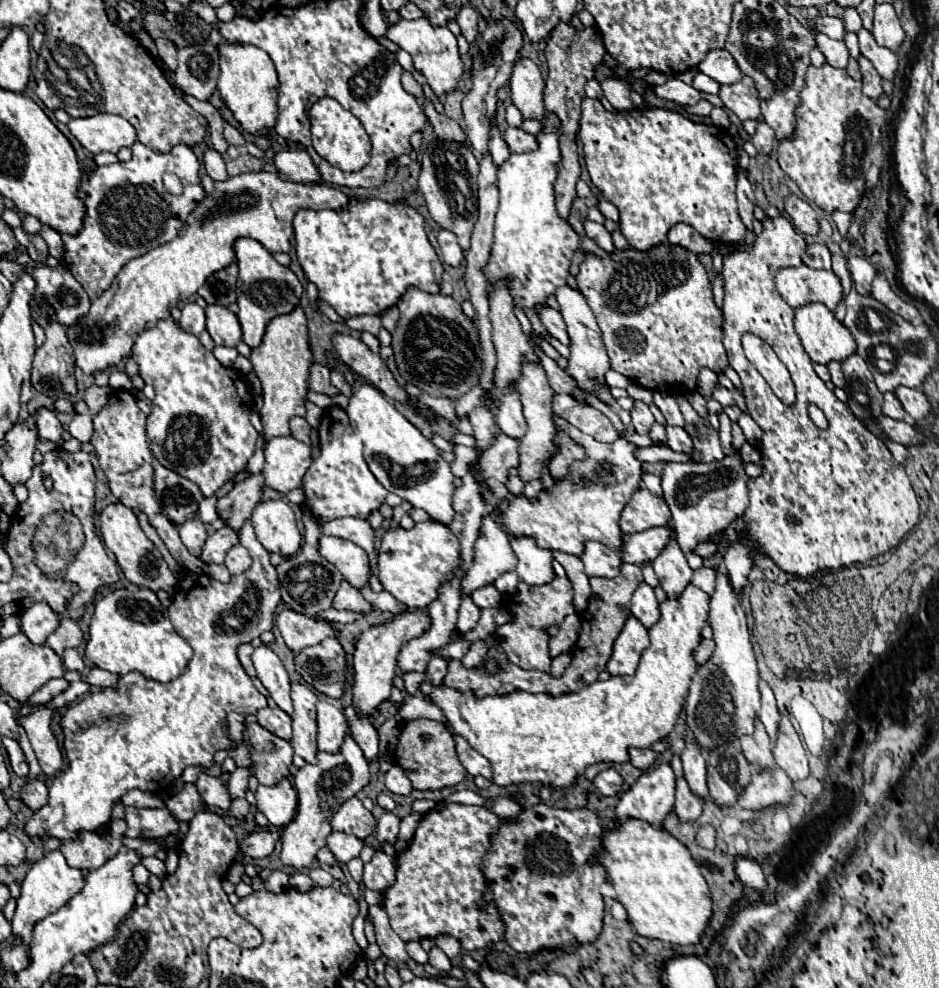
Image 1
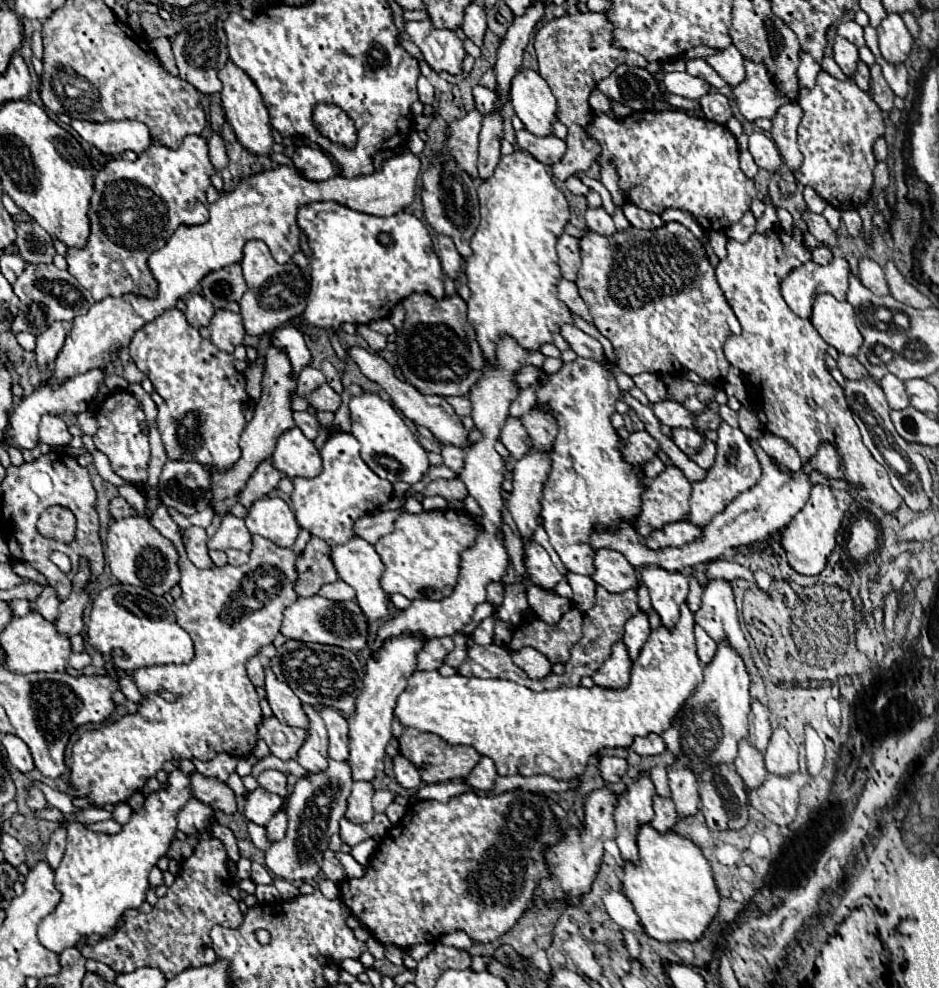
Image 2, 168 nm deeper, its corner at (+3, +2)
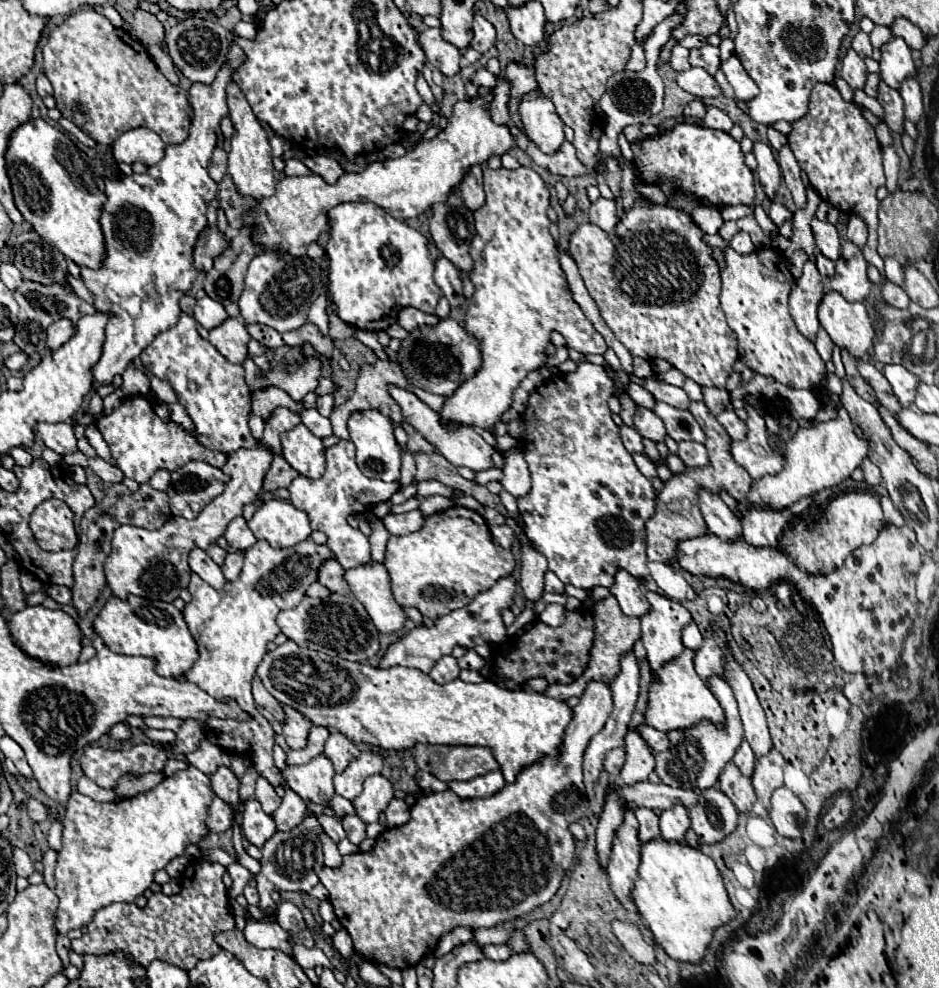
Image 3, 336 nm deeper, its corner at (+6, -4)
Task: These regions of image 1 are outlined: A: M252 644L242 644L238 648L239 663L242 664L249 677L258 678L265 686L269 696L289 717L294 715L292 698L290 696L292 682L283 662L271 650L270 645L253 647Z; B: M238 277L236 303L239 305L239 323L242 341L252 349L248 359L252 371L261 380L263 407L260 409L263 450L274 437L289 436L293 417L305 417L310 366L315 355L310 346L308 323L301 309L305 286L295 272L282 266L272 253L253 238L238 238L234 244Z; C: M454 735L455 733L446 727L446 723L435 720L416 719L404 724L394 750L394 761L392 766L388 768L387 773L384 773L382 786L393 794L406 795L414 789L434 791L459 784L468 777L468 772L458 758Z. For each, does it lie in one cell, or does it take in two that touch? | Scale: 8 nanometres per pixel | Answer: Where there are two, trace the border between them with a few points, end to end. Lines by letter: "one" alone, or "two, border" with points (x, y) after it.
A: two, border (255, 647), (251, 654), (251, 660), (256, 676)
B: two, border (300, 305), (291, 312), (277, 315), (266, 326), (260, 342), (251, 348)
C: two, border (393, 761), (407, 775), (413, 789)

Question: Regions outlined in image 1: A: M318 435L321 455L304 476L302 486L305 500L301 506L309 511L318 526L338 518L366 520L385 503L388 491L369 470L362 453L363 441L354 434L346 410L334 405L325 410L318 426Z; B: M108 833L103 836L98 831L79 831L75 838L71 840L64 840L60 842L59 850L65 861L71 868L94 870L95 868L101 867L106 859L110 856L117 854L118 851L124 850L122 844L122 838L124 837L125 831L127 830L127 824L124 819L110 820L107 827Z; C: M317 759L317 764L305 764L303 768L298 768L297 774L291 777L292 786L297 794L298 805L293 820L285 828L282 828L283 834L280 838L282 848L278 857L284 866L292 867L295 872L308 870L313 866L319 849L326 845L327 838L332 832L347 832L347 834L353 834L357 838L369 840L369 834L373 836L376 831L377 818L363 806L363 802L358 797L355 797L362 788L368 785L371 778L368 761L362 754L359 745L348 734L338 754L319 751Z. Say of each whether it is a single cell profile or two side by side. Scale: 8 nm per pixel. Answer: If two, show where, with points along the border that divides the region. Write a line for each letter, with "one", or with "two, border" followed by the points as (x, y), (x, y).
A: one
B: one
C: two, border (354, 797), (349, 797), (332, 815), (330, 825), (333, 831)

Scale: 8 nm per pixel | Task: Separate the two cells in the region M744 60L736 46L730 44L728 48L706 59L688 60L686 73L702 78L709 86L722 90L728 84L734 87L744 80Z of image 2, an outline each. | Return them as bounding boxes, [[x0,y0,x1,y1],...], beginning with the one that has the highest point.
[[705,46,745,87],[686,59,726,90]]

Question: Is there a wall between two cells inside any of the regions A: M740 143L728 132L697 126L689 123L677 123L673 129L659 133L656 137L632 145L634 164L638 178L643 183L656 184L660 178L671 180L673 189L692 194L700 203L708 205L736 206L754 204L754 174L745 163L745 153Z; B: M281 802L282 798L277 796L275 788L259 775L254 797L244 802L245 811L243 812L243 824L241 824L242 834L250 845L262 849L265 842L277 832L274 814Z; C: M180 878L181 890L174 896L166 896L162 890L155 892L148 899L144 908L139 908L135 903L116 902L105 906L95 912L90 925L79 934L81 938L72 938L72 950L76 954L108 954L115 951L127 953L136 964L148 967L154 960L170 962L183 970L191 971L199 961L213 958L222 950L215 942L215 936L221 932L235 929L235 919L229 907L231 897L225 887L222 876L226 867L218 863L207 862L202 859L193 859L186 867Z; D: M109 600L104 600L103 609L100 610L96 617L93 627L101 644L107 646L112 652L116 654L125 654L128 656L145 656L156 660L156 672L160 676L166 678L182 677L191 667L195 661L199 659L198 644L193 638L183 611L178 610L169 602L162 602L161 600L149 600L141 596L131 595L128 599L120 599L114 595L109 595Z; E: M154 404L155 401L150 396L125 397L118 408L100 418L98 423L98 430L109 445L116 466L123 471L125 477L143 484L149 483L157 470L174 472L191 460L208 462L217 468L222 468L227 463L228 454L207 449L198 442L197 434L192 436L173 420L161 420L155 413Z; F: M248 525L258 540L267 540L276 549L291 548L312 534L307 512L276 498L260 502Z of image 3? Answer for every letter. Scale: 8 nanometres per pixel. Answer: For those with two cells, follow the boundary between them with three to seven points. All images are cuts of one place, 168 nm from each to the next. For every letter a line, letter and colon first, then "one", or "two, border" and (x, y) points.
A: one
B: two, border (254, 796), (262, 809), (273, 817)
C: one
D: one
E: one
F: one

